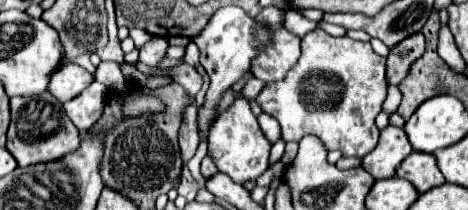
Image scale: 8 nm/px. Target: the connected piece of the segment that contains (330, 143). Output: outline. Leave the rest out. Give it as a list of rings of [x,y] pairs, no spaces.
[[[317,27],[303,37],[301,57],[287,77],[267,83],[257,103],[263,113],[279,121],[283,141],[301,141],[305,135],[315,135],[329,151],[339,149],[345,157],[363,157],[379,141],[375,117],[381,113],[385,97],[385,59],[371,49],[371,43],[331,37]]]

